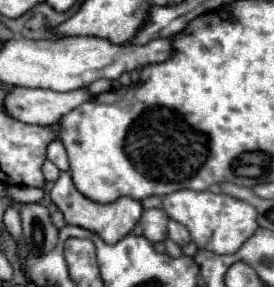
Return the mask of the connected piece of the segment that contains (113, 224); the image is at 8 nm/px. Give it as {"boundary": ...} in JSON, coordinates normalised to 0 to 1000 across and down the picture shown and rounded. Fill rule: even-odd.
{"boundary":[[[219,603],[219,617],[197,631],[197,652],[182,666],[182,693],[197,700],[197,714],[226,735],[234,763],[248,784],[285,784],[285,791],[307,791],[350,819],[365,819],[387,847],[423,847],[438,840],[445,826],[460,826],[482,791],[511,770],[518,756],[518,707],[482,693],[482,686],[438,686],[409,707],[350,707],[321,686],[307,686],[263,638],[263,617],[255,603]]]}

